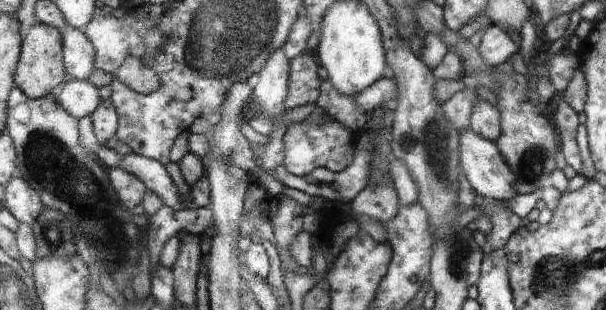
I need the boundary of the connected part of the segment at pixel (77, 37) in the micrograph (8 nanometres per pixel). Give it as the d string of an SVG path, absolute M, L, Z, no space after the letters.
M68 27L63 36L63 63L72 79L86 80L92 71L95 49L83 30Z

